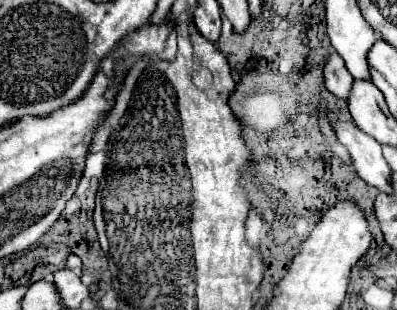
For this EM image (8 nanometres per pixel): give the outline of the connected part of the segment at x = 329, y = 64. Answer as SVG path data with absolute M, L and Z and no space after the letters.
M336 52L328 54L326 64L324 64L324 84L326 84L326 88L332 94L336 94L338 98L346 98L348 90L352 86L352 80L354 78L348 74L340 54L336 54Z

